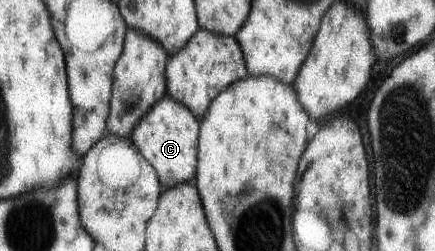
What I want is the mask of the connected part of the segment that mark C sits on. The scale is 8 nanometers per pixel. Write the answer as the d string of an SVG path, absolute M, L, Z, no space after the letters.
M164 96L138 121L131 140L146 161L154 167L158 181L172 187L195 177L198 167L199 119L181 103Z

